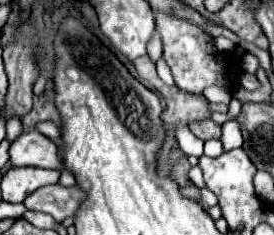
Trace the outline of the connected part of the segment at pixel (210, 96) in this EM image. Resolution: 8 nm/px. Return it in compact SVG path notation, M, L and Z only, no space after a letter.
M219 87L205 89L205 99L209 101L209 105L229 105L231 103L231 95L221 91Z

